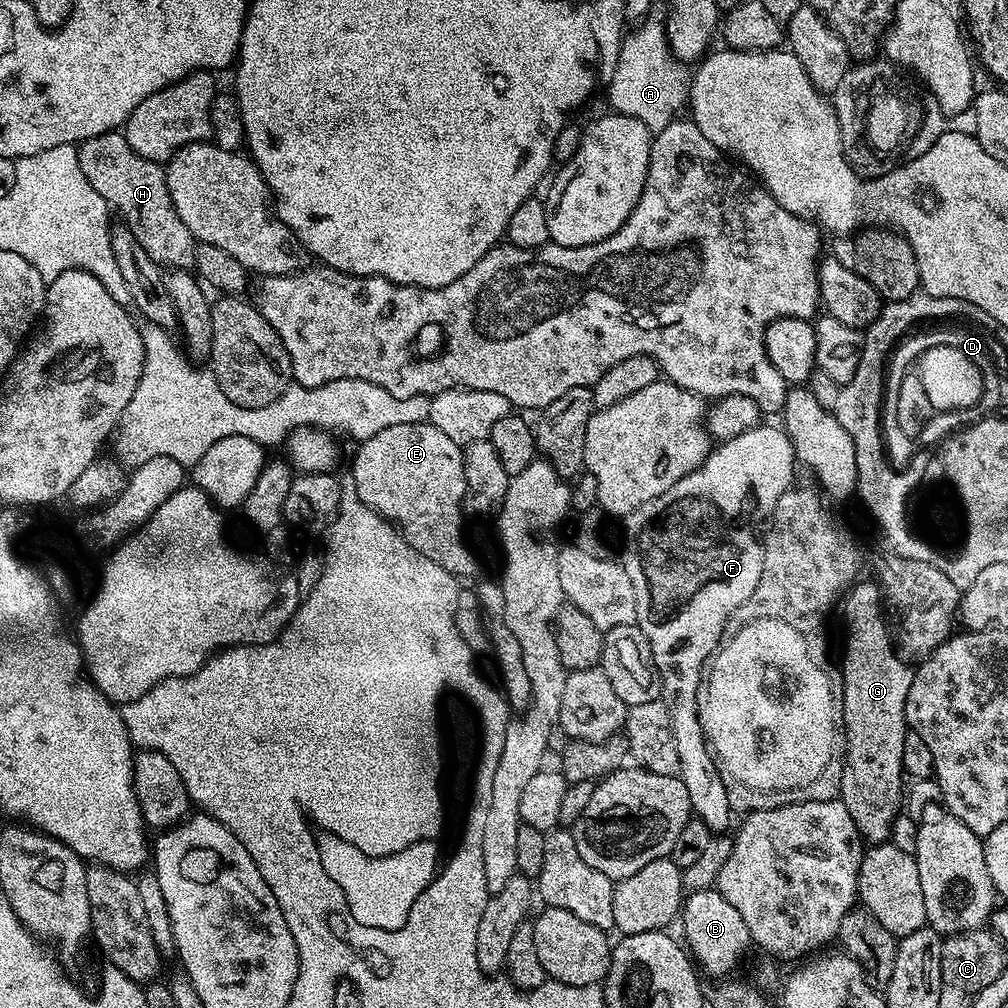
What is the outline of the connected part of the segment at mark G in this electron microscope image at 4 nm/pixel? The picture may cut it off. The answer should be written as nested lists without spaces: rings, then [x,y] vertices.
[[[861,582],[853,583],[851,587],[847,589],[846,595],[842,600],[842,608],[844,604],[844,628],[848,631],[848,637],[844,640],[844,668],[842,667],[845,749],[838,799],[846,806],[846,810],[850,810],[850,818],[854,818],[854,826],[858,826],[861,837],[863,837],[869,845],[873,845],[885,843],[885,841],[891,837],[892,824],[895,822],[896,816],[901,815],[902,812],[900,799],[904,796],[904,783],[906,783],[904,767],[902,766],[902,746],[904,745],[906,734],[910,730],[904,718],[904,703],[906,702],[906,694],[910,694],[912,672],[910,668],[907,668],[907,666],[896,657],[897,649],[894,647],[894,644],[894,649],[892,649],[892,644],[888,641],[888,628],[884,625],[883,614],[880,613],[880,604],[882,608],[881,589],[877,587],[875,583],[872,583],[873,585],[860,583]]]

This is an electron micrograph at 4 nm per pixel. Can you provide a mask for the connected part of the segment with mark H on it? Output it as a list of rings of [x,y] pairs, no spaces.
[[[123,131],[103,132],[94,138],[83,141],[79,145],[82,174],[86,174],[86,182],[102,194],[109,209],[120,211],[123,223],[134,234],[138,246],[150,254],[155,264],[165,269],[191,269],[196,263],[197,241],[186,230],[186,222],[178,218],[178,210],[174,210],[174,202],[170,198],[170,190],[166,182],[166,171],[157,161],[142,158],[142,154],[134,154],[130,150],[130,142],[126,142]]]

